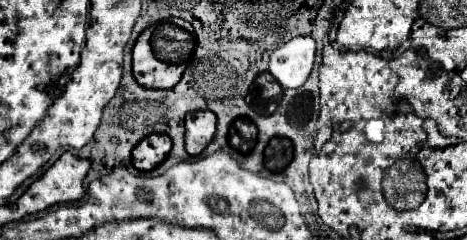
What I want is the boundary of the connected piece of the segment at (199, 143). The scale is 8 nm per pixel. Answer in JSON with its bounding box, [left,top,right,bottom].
[185,110,217,156]

